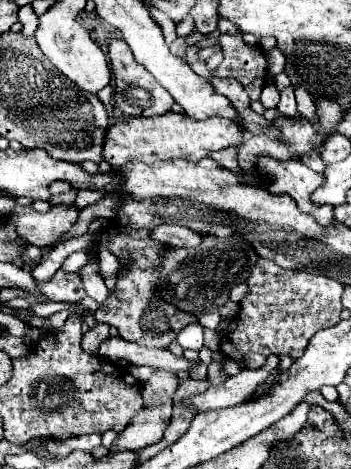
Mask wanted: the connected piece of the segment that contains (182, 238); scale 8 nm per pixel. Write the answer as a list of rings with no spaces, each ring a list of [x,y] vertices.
[[[158,226],[150,230],[152,238],[158,238],[160,242],[172,244],[172,246],[198,246],[200,244],[200,234],[192,232],[190,228],[184,226]]]

